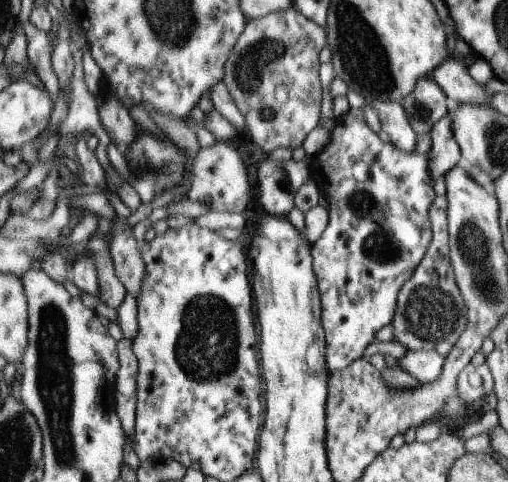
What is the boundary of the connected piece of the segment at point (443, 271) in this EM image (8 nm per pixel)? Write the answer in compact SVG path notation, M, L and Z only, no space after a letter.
M437 197L430 211L434 239L422 265L410 281L405 283L398 295L398 309L393 327L394 336L406 350L435 350L447 357L457 346L459 338L469 325L467 303L456 280L455 268L450 258L450 230L448 219L448 197Z

